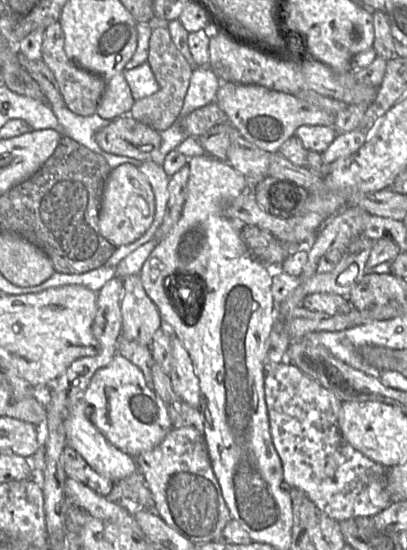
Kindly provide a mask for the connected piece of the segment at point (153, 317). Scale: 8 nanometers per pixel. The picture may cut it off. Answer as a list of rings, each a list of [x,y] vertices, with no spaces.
[[[138,275],[125,277],[122,285],[121,336],[149,346],[154,333],[162,328],[158,310],[146,295]]]

